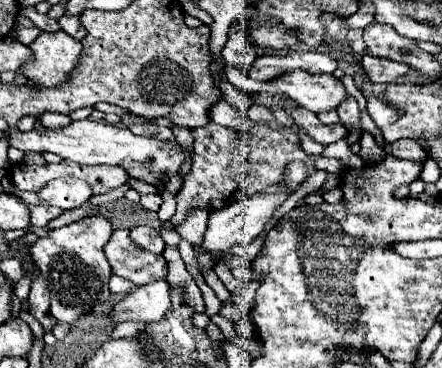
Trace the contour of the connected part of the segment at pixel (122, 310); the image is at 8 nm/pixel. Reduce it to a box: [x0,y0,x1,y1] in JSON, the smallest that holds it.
[112,280,172,322]

